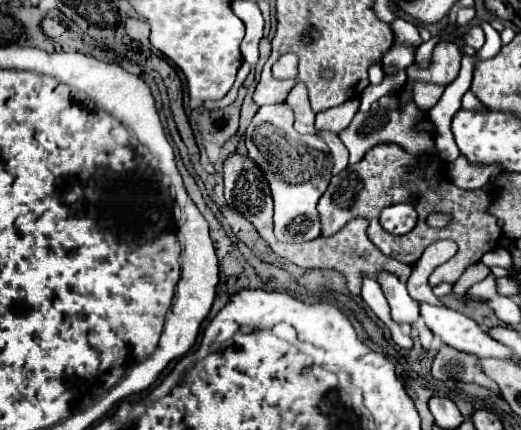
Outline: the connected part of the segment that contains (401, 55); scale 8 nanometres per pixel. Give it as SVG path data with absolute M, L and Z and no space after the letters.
M394 43L392 49L384 55L382 65L396 65L396 69L404 69L404 67L408 67L414 61L414 51L416 51L414 47Z

